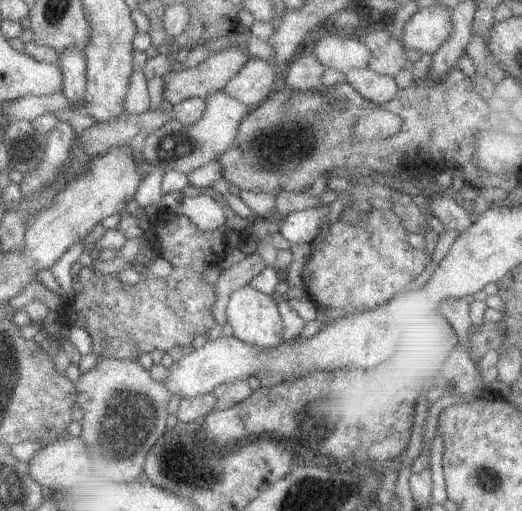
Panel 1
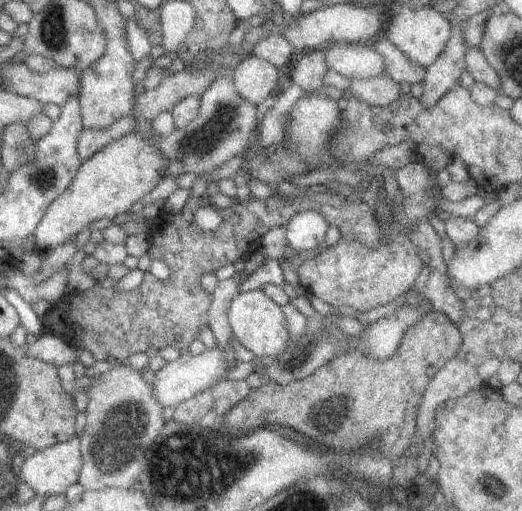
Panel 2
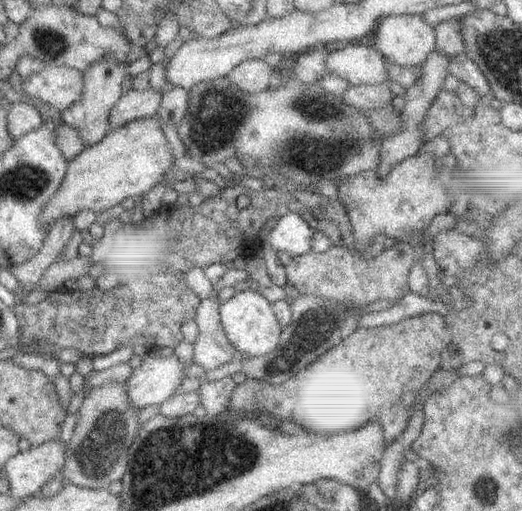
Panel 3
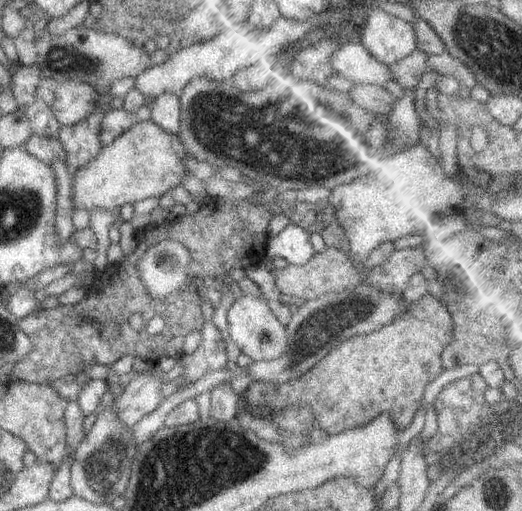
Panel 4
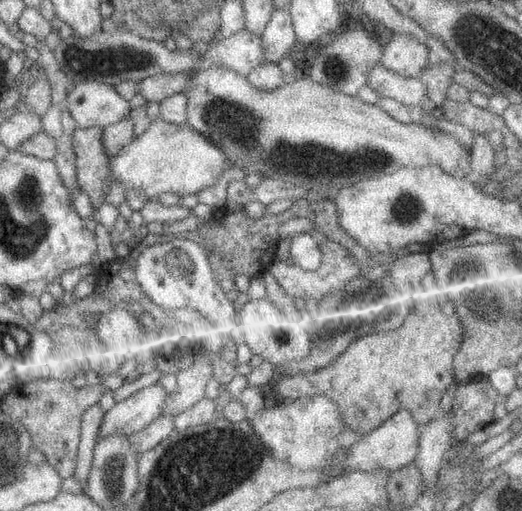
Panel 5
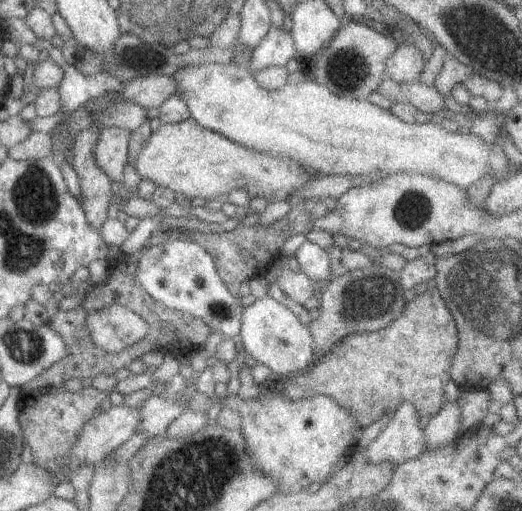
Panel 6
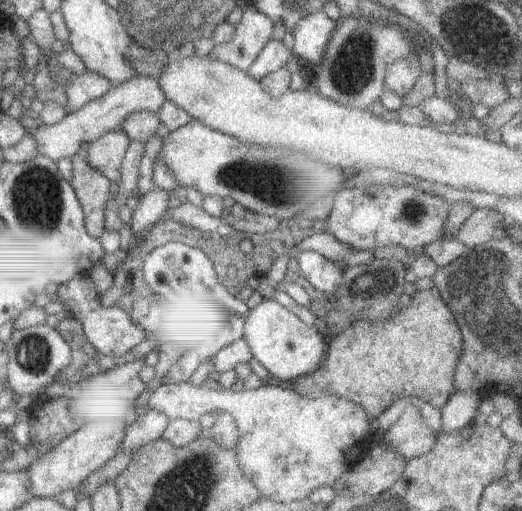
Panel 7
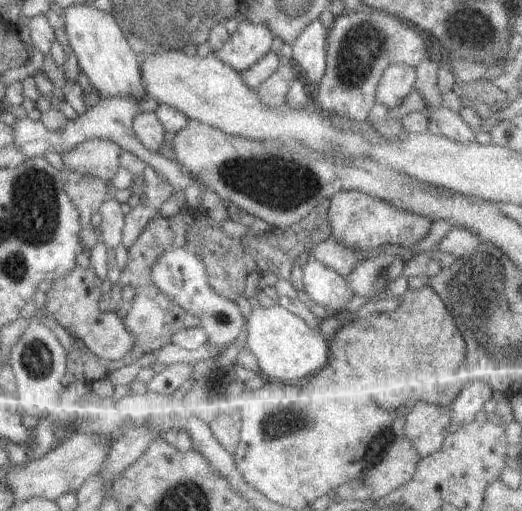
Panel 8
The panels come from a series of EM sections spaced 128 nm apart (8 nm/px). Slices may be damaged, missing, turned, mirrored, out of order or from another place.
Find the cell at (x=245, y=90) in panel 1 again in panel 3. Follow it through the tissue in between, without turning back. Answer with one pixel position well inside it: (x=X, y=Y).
(x=251, y=76)

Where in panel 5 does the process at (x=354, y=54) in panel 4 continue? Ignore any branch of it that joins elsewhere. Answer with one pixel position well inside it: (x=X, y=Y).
(x=409, y=91)

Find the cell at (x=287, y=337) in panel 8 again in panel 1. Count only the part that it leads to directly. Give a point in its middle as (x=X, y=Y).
(x=254, y=317)

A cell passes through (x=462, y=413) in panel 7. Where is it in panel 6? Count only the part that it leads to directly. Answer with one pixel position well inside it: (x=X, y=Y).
(x=442, y=428)

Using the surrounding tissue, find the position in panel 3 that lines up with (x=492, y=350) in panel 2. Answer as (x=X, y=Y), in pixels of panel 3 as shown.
(x=480, y=348)

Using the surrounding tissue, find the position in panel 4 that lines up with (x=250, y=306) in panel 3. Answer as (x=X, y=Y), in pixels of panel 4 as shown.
(x=251, y=311)

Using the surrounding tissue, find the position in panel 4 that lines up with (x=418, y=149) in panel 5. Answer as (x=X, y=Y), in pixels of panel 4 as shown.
(x=402, y=140)

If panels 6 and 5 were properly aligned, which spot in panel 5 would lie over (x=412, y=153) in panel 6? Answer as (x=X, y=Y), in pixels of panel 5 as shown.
(x=408, y=154)

